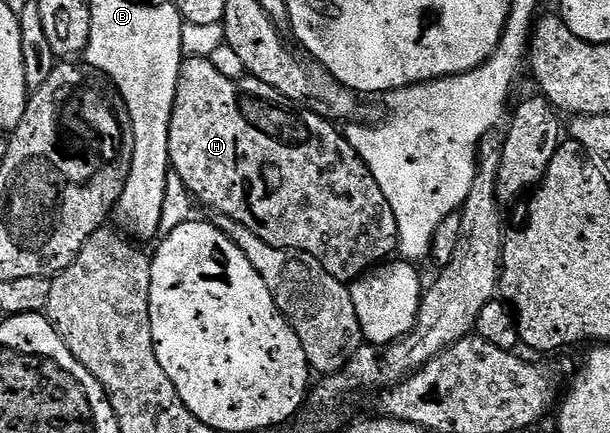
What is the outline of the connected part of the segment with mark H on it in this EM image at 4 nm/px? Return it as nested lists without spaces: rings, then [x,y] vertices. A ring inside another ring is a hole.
[[[185,57],[180,64],[178,88],[174,96],[174,112],[170,116],[170,156],[168,157],[170,170],[171,173],[181,177],[182,184],[197,203],[202,202],[217,210],[215,212],[217,215],[232,218],[238,224],[250,228],[250,232],[254,232],[258,240],[266,240],[266,244],[274,248],[301,250],[314,256],[318,264],[322,264],[322,268],[330,272],[330,276],[334,276],[339,282],[351,284],[361,274],[368,273],[373,266],[381,265],[397,253],[400,233],[398,232],[398,220],[394,216],[394,208],[390,208],[390,200],[382,196],[382,188],[378,188],[378,180],[374,180],[370,168],[366,168],[358,152],[354,152],[351,141],[341,131],[340,135],[336,130],[339,129],[328,119],[318,116],[304,106],[299,106],[297,102],[291,102],[289,98],[282,96],[282,92],[274,92],[274,88],[270,88],[270,84],[262,84],[262,80],[245,76],[233,81],[231,78],[222,76],[222,72],[214,68],[211,60]]]

